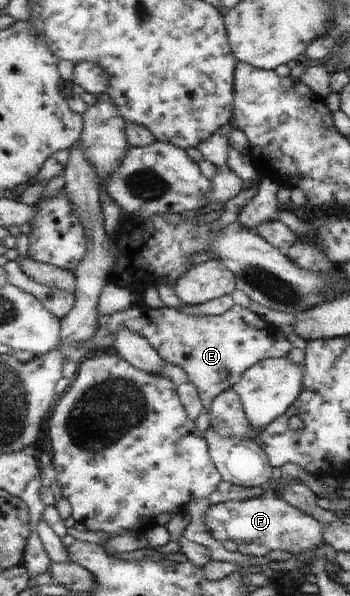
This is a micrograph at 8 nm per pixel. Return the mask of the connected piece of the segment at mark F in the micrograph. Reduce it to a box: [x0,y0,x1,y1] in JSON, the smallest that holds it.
[206,495,324,553]

